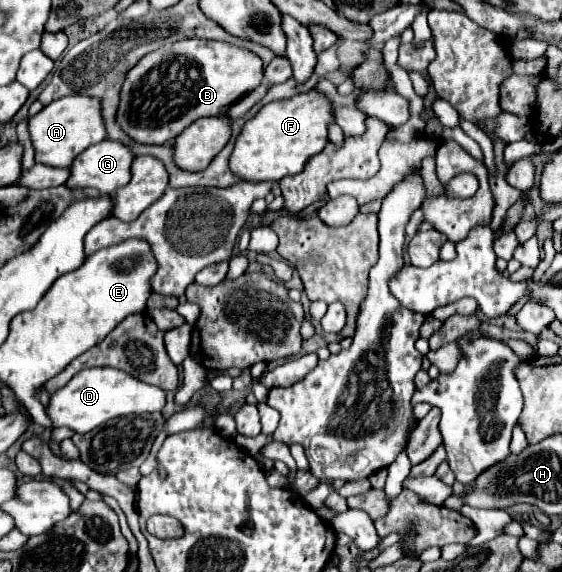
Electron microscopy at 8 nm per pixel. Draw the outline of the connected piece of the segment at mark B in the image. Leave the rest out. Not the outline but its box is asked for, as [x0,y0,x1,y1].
[118,40,262,144]

